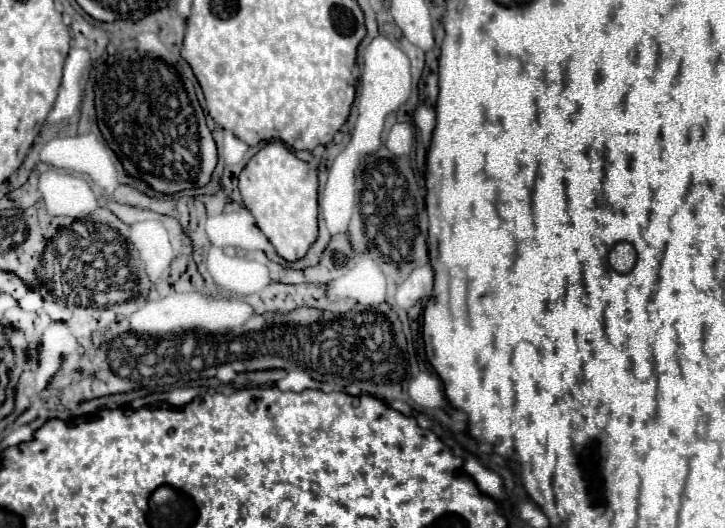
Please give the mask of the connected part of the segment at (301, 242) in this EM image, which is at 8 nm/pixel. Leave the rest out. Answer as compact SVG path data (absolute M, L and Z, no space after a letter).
M268 143L256 153L238 177L246 209L254 215L258 229L288 263L302 259L318 237L318 173L312 163L300 161L284 143Z

